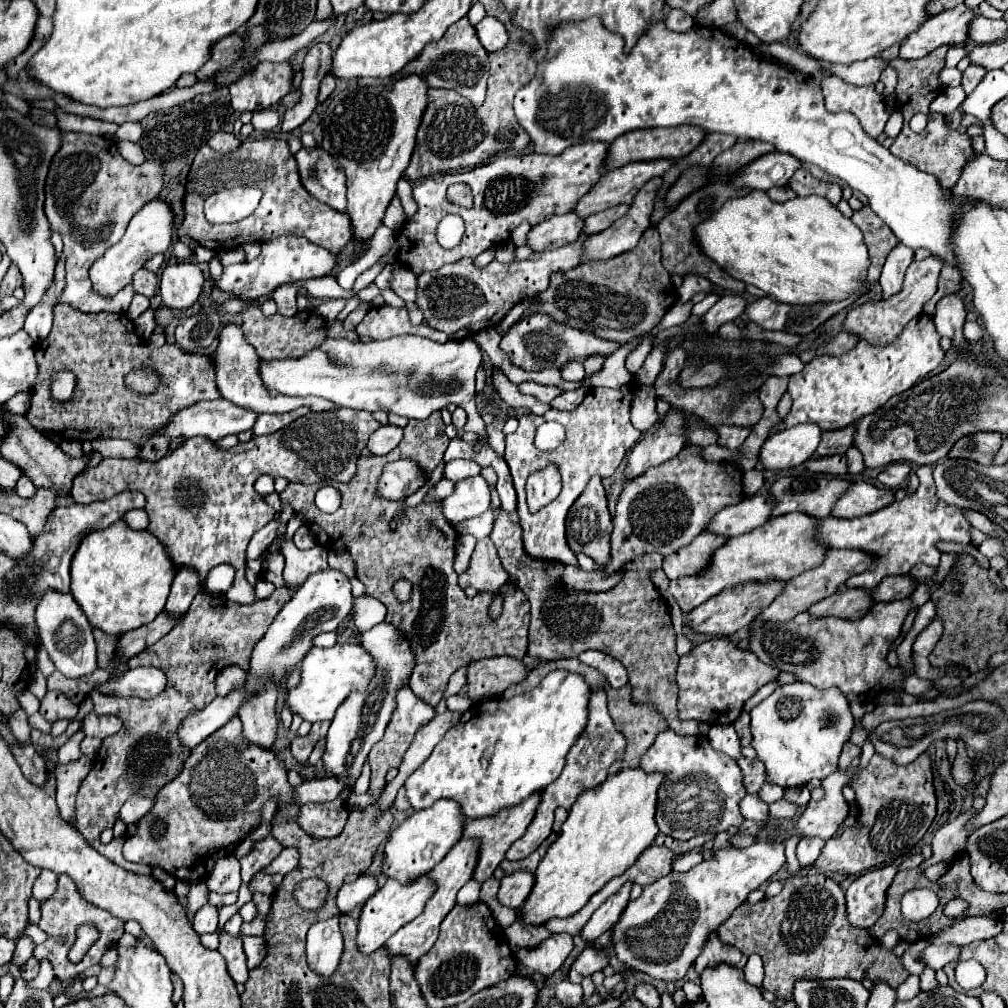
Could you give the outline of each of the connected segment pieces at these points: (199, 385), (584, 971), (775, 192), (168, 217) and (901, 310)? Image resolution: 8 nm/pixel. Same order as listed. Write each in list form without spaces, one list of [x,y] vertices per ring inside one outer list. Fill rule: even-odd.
[[[59,303],[59,305],[55,307],[55,319],[53,319],[53,329],[51,329],[49,337],[43,339],[41,343],[37,343],[37,361],[39,361],[41,379],[49,379],[49,375],[53,375],[53,371],[61,371],[61,369],[73,371],[73,373],[77,375],[77,379],[79,379],[79,383],[77,383],[77,395],[73,395],[73,399],[71,399],[69,403],[59,405],[59,403],[53,403],[53,399],[49,399],[49,391],[47,391],[45,383],[39,383],[39,385],[33,389],[31,407],[29,407],[29,411],[25,413],[25,419],[27,419],[35,429],[51,429],[53,433],[61,433],[61,435],[65,435],[67,439],[75,439],[75,441],[79,441],[79,443],[83,443],[83,441],[93,441],[93,439],[99,439],[99,437],[103,437],[103,439],[107,439],[107,437],[117,437],[117,439],[129,439],[129,441],[137,443],[137,439],[145,439],[145,435],[149,435],[149,431],[153,431],[153,429],[149,429],[147,425],[155,423],[155,427],[157,427],[157,423],[159,423],[161,419],[167,423],[169,417],[175,415],[181,407],[189,407],[189,405],[193,405],[193,403],[197,403],[197,401],[203,401],[203,399],[219,399],[219,397],[221,397],[219,391],[217,391],[217,387],[215,387],[215,371],[213,371],[213,367],[211,367],[211,363],[209,363],[209,357],[205,357],[205,355],[193,355],[193,353],[183,353],[177,345],[169,345],[169,343],[165,343],[161,349],[151,349],[141,337],[135,335],[133,323],[131,323],[129,319],[125,321],[125,317],[123,317],[121,313],[119,313],[119,315],[113,315],[113,313],[83,313],[83,311],[73,309],[73,307],[67,305],[67,303]],[[131,369],[151,369],[151,371],[155,371],[157,375],[162,377],[160,378],[158,389],[147,397],[139,395],[139,393],[135,393],[135,391],[131,391],[131,389],[127,389],[125,377],[127,377],[127,373],[129,373]]]
[[[587,947],[577,961],[569,969],[569,981],[571,983],[581,983],[581,979],[593,975],[595,971],[603,971],[603,967],[609,965],[609,953],[607,951],[597,951],[595,947]]]
[[[773,187],[773,189],[769,189],[767,191],[769,193],[769,197],[773,199],[773,201],[789,201],[789,199],[793,199],[797,193],[791,189],[791,187]]]
[[[161,199],[149,201],[131,219],[123,239],[117,245],[113,245],[103,257],[99,257],[93,263],[93,267],[89,269],[89,279],[93,283],[93,291],[103,295],[103,297],[117,295],[125,285],[131,283],[133,273],[137,269],[141,269],[147,259],[151,259],[157,253],[165,253],[165,249],[171,245],[171,233],[173,233],[173,213],[171,213],[171,207],[165,201],[161,201]]]
[[[927,257],[923,261],[913,261],[907,269],[903,291],[899,295],[895,295],[893,299],[887,299],[887,301],[865,303],[861,307],[851,309],[845,323],[843,323],[843,329],[851,331],[851,333],[857,333],[859,337],[869,339],[871,343],[879,343],[879,345],[891,343],[899,335],[899,331],[903,331],[905,323],[909,323],[917,315],[921,315],[923,305],[935,295],[937,279],[939,279],[941,269],[943,269],[943,261],[937,259],[937,257]]]

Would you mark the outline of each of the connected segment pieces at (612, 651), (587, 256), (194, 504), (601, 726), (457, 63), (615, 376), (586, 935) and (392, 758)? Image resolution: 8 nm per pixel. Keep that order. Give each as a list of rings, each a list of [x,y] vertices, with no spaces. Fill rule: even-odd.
[[[503,511],[497,515],[491,531],[491,541],[495,543],[505,571],[517,581],[519,589],[527,595],[531,603],[531,627],[529,627],[529,655],[541,657],[545,661],[555,661],[563,657],[577,657],[587,649],[599,649],[619,659],[629,675],[629,685],[633,689],[631,699],[635,703],[649,703],[661,713],[669,729],[677,735],[703,735],[707,737],[709,727],[697,721],[681,723],[677,719],[677,681],[675,669],[679,655],[675,651],[675,631],[669,617],[667,601],[655,589],[649,579],[649,571],[661,567],[663,555],[647,553],[629,563],[625,577],[605,593],[589,595],[567,595],[561,589],[559,577],[565,569],[561,563],[545,563],[525,557],[521,547],[521,525],[517,511]]]
[[[659,177],[649,179],[649,181],[647,181],[639,191],[637,191],[637,195],[635,195],[635,199],[633,199],[633,203],[631,203],[629,211],[627,211],[621,219],[617,219],[617,221],[613,223],[613,227],[607,227],[605,231],[601,231],[601,233],[595,233],[595,235],[589,235],[589,237],[587,237],[587,239],[585,239],[585,243],[583,243],[581,263],[589,263],[589,261],[607,261],[607,259],[613,259],[613,257],[617,257],[617,255],[621,255],[621,253],[625,253],[625,251],[633,249],[633,247],[639,243],[639,239],[641,239],[643,231],[645,231],[647,227],[651,227],[649,215],[651,215],[653,199],[655,199],[655,193],[657,193],[659,185],[661,185],[661,179],[659,179]]]
[[[335,407],[325,413],[309,413],[273,435],[253,437],[231,449],[217,449],[213,441],[193,437],[157,463],[103,459],[99,465],[77,475],[71,495],[77,503],[87,505],[111,499],[121,491],[139,489],[147,499],[147,531],[165,545],[175,569],[195,569],[203,585],[209,569],[229,563],[235,567],[235,579],[225,595],[235,603],[249,605],[255,601],[255,593],[245,579],[245,549],[251,537],[273,521],[273,509],[265,501],[257,501],[257,493],[253,491],[257,477],[287,477],[291,483],[305,485],[349,483],[357,471],[357,459],[367,439],[379,427],[369,411]],[[187,483],[191,483],[191,487]]]
[[[603,687],[599,689],[591,689],[591,697],[589,697],[589,721],[583,729],[583,733],[579,735],[579,739],[575,741],[575,745],[569,749],[567,755],[567,763],[561,771],[561,775],[549,785],[545,787],[545,791],[541,793],[541,801],[537,807],[537,813],[533,817],[533,821],[529,823],[527,831],[523,837],[519,837],[507,851],[505,859],[507,861],[521,861],[527,855],[531,855],[551,833],[553,827],[553,813],[557,807],[565,807],[571,809],[571,805],[575,803],[575,799],[579,797],[581,791],[593,789],[599,783],[603,783],[607,779],[607,769],[613,761],[623,759],[623,749],[625,749],[625,737],[621,737],[621,733],[613,727],[611,715],[607,711],[607,693]]]
[[[467,17],[459,19],[457,23],[453,23],[449,27],[449,31],[439,41],[427,43],[425,49],[413,61],[409,61],[395,77],[391,77],[391,81],[407,77],[411,73],[423,77],[429,87],[453,89],[453,91],[461,93],[463,97],[467,97],[475,107],[481,107],[481,103],[485,101],[485,89],[487,89],[487,77],[489,77],[489,61],[487,61],[487,51],[481,45],[481,41],[479,41],[479,37],[475,33],[475,27],[469,23],[469,19]]]
[[[635,339],[633,343],[621,345],[615,355],[607,355],[603,369],[591,377],[583,379],[585,387],[611,387],[611,389],[621,389],[625,385],[631,385],[635,377],[625,369],[625,357],[635,349],[635,345],[641,343],[641,339]]]
[[[625,883],[615,895],[611,895],[593,915],[591,919],[585,923],[585,927],[581,929],[581,937],[587,943],[593,943],[597,937],[601,937],[605,931],[609,931],[613,927],[613,923],[617,923],[617,919],[621,917],[621,911],[625,909],[625,903],[629,901],[629,891],[631,891],[631,883]]]
[[[403,687],[403,689],[399,691],[399,695],[397,695],[397,711],[393,713],[393,719],[391,719],[391,723],[389,723],[383,739],[381,739],[381,741],[371,749],[371,753],[369,753],[369,763],[371,763],[371,771],[373,771],[373,773],[371,773],[371,787],[369,787],[369,793],[371,793],[371,795],[381,797],[381,793],[383,793],[383,789],[385,789],[385,775],[387,775],[387,771],[389,771],[393,765],[397,765],[397,767],[401,765],[401,759],[403,759],[405,751],[409,749],[415,733],[417,733],[423,725],[427,725],[433,717],[435,717],[435,709],[429,707],[425,701],[417,699],[409,687]]]

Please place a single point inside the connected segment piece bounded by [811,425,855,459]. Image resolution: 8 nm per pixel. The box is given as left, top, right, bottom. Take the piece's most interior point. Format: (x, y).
(837, 442)

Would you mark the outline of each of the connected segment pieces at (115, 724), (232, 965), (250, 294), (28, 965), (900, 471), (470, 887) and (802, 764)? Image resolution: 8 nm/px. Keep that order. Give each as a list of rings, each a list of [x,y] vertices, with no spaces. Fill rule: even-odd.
[[[89,713],[83,719],[83,731],[89,737],[99,737],[105,739],[109,735],[115,735],[121,729],[121,719],[113,717],[113,715],[97,715],[97,713]]]
[[[223,929],[219,931],[219,949],[217,949],[225,961],[227,961],[227,969],[229,975],[233,977],[235,983],[245,983],[247,981],[247,965],[245,965],[245,953],[243,953],[243,943],[241,937],[231,937],[229,933],[225,933]]]
[[[281,235],[281,239],[261,243],[261,255],[257,259],[225,267],[219,281],[213,283],[213,289],[227,291],[227,293],[235,295],[237,299],[259,299],[259,297],[271,295],[279,285],[295,283],[295,281],[303,281],[303,279],[325,277],[333,269],[333,265],[335,265],[333,253],[329,253],[321,247],[313,247],[313,243],[307,243],[307,239]]]
[[[31,957],[23,966],[22,970],[22,978],[26,981],[30,981],[31,979],[34,979],[37,977],[39,973],[39,961],[35,959],[35,957]]]
[[[891,463],[879,473],[877,479],[889,489],[899,489],[909,473],[911,473],[911,467],[907,463]]]
[[[471,879],[457,893],[457,904],[469,906],[477,903],[479,901],[480,889],[481,884]]]
[[[791,683],[777,687],[767,699],[763,699],[753,711],[751,711],[751,747],[757,753],[757,759],[763,761],[767,769],[767,783],[779,785],[779,787],[797,787],[807,785],[811,779],[825,779],[833,771],[839,769],[839,755],[843,745],[849,741],[849,735],[853,731],[853,715],[849,709],[849,701],[837,687],[829,689],[817,689],[809,683]]]

